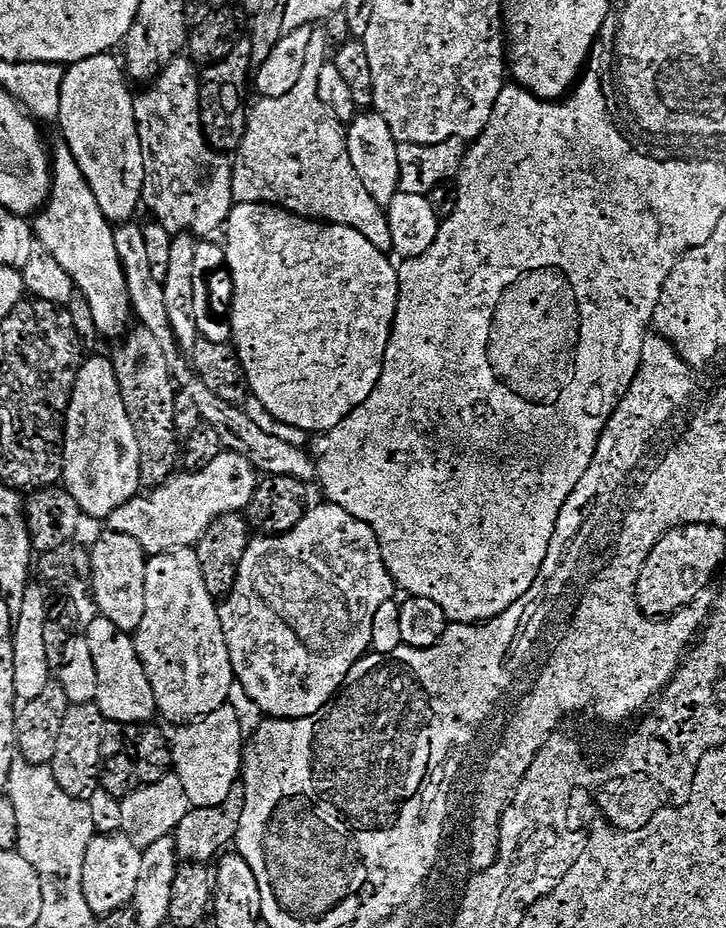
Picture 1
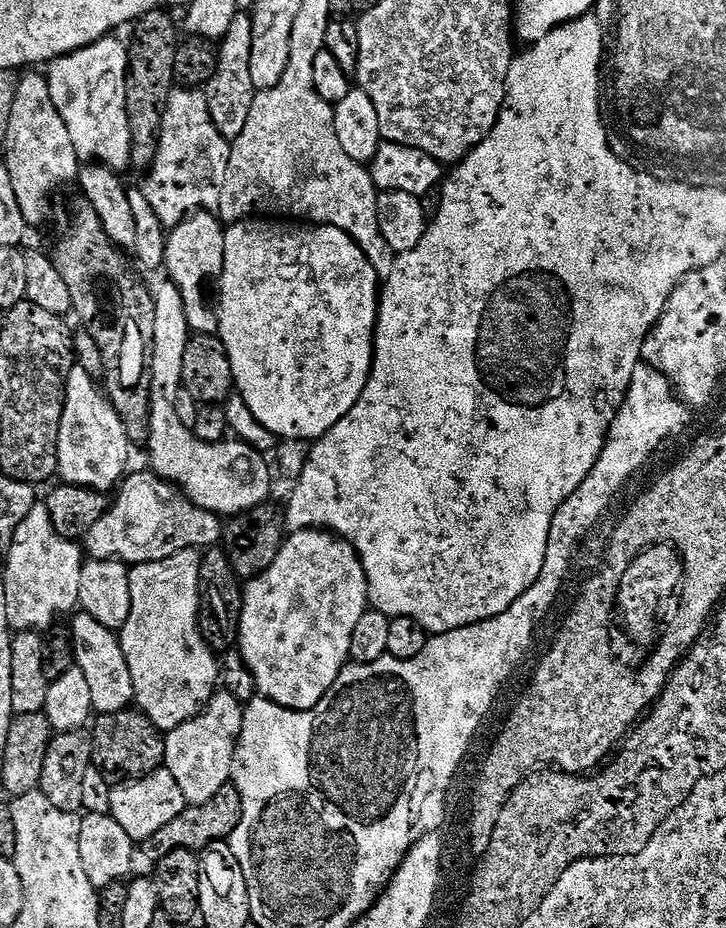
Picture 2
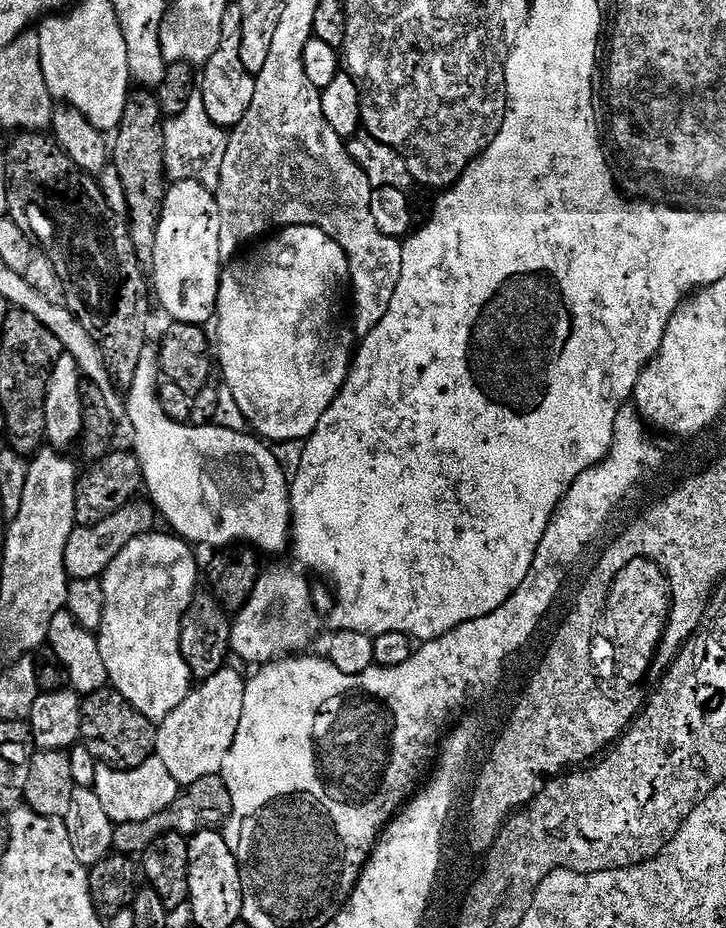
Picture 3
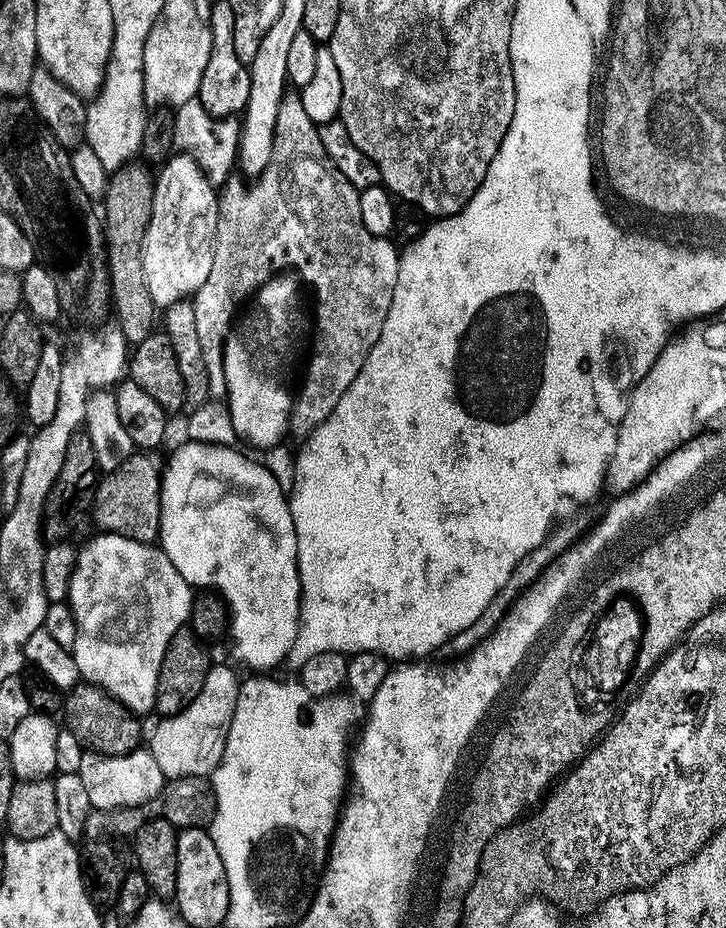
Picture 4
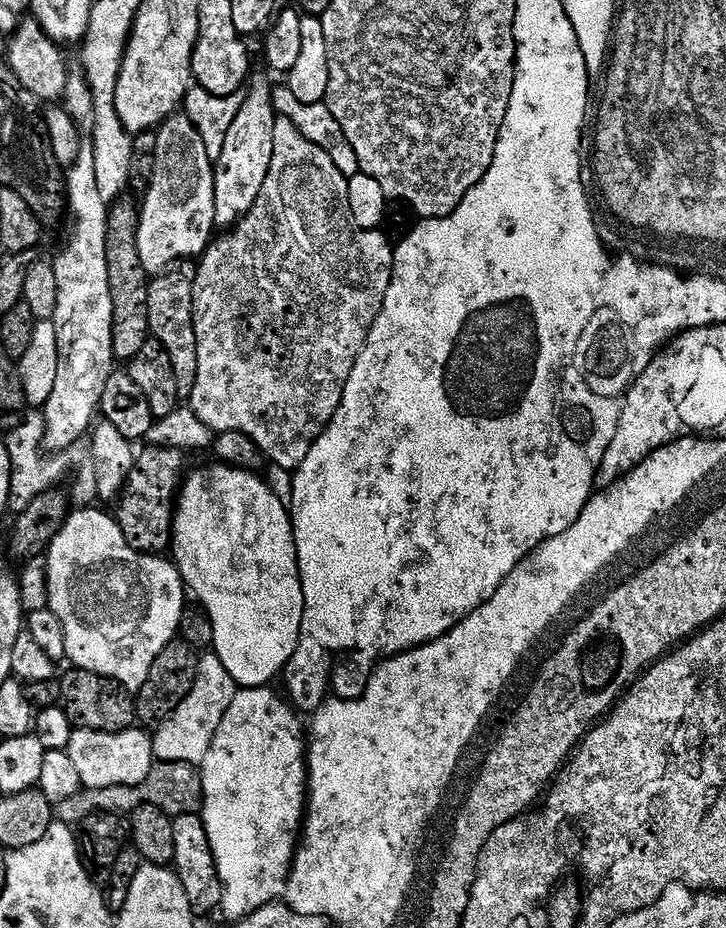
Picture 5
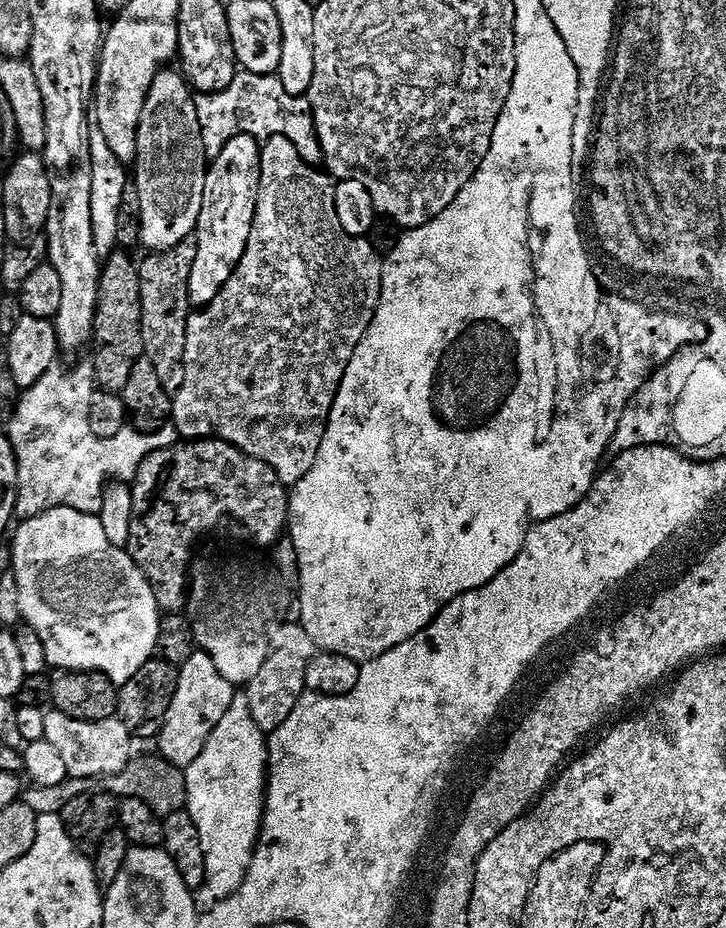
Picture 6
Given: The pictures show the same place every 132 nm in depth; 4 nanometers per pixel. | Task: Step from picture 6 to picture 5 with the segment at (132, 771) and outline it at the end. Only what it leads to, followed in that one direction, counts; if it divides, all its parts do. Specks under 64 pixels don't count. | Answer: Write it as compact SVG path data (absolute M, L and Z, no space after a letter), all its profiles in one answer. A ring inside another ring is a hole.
M156 762L153 763L150 774L146 774L144 781L136 786L82 787L80 792L55 805L54 816L61 824L79 826L83 820L99 812L109 812L115 816L127 817L136 809L138 801L141 804L158 806L158 810L162 810L173 818L199 813L204 803L204 791L200 785L199 771L190 764Z

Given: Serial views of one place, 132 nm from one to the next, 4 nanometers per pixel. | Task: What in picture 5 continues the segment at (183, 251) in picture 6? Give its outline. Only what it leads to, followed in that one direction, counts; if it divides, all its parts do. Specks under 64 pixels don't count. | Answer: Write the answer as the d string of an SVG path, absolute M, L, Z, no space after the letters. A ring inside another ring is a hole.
M177 260L168 271L161 272L148 286L148 331L163 344L174 370L181 398L191 397L194 378L198 376L198 348L194 334L194 282L196 264L192 260Z

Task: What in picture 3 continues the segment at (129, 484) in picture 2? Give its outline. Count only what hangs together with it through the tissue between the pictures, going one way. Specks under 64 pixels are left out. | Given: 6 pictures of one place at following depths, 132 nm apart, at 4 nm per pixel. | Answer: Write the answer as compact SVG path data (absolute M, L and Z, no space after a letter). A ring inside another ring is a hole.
M129 502L102 522L78 526L72 531L70 542L66 542L66 558L64 559L64 565L72 580L94 580L103 577L110 562L118 558L118 554L127 544L134 542L134 538L147 536L157 527L158 513L155 507L148 502L136 503L140 502Z

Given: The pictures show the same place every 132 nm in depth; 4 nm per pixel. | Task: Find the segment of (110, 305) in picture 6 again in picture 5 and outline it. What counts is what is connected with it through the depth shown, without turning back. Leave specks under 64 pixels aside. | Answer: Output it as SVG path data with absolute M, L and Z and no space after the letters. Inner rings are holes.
M121 198L109 207L106 230L106 274L110 284L110 298L114 308L112 323L112 354L117 360L130 362L142 346L148 343L148 286L150 274L142 266L138 254L138 226L140 208L132 200Z

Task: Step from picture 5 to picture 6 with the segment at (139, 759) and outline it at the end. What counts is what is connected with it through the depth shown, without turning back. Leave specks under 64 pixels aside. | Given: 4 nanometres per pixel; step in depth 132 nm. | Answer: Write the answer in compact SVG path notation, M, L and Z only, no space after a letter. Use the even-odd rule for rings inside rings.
M48 710L45 716L43 739L62 754L66 770L72 778L94 778L95 776L117 776L128 761L133 759L134 739L126 726L117 718L111 720L79 720L55 710Z

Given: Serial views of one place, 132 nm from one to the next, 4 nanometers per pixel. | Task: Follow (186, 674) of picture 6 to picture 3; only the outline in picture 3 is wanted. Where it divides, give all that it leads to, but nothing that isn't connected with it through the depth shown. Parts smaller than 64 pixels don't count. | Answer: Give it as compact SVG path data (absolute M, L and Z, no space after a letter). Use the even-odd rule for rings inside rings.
M231 666L222 667L212 677L197 683L182 706L159 721L154 755L166 770L170 770L170 774L174 774L181 786L215 776L222 770L222 762L234 742L234 734L238 734L238 722L242 722L245 683L245 677L240 677Z

